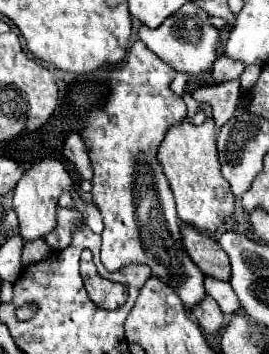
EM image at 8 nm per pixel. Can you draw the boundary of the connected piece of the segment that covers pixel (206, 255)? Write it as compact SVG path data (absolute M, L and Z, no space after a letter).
M183 224L183 244L191 260L199 266L199 270L205 276L217 278L217 280L229 280L231 278L231 266L229 256L223 252L219 242L211 236L201 234L193 226Z

